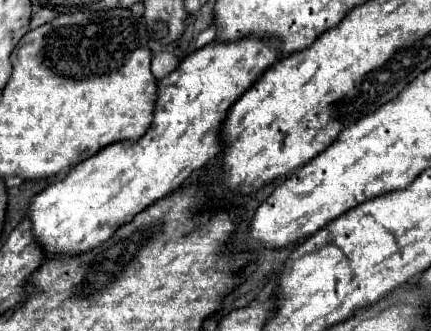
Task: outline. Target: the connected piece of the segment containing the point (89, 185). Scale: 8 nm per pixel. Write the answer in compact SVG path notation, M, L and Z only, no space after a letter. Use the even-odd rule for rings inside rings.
M249 37L237 43L209 43L203 49L191 53L181 65L163 77L157 85L157 101L153 111L153 123L147 133L135 143L111 143L97 155L85 159L85 163L75 165L69 175L61 181L47 185L37 193L27 205L25 217L31 223L33 237L49 257L77 257L101 243L105 243L123 223L129 223L137 213L155 201L167 197L175 191L195 169L201 169L211 157L221 151L219 127L229 111L229 107L259 79L259 75L277 59L277 47L263 43L261 39Z

